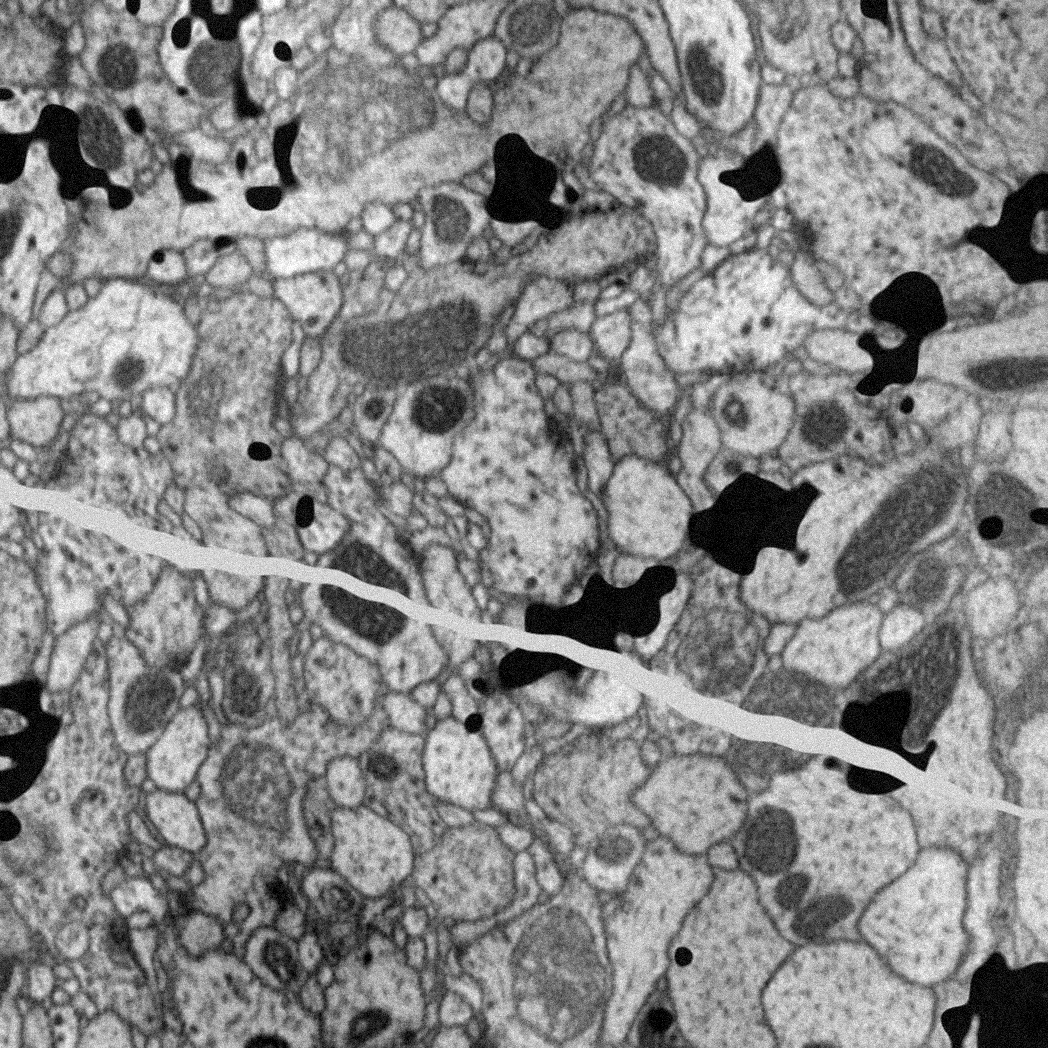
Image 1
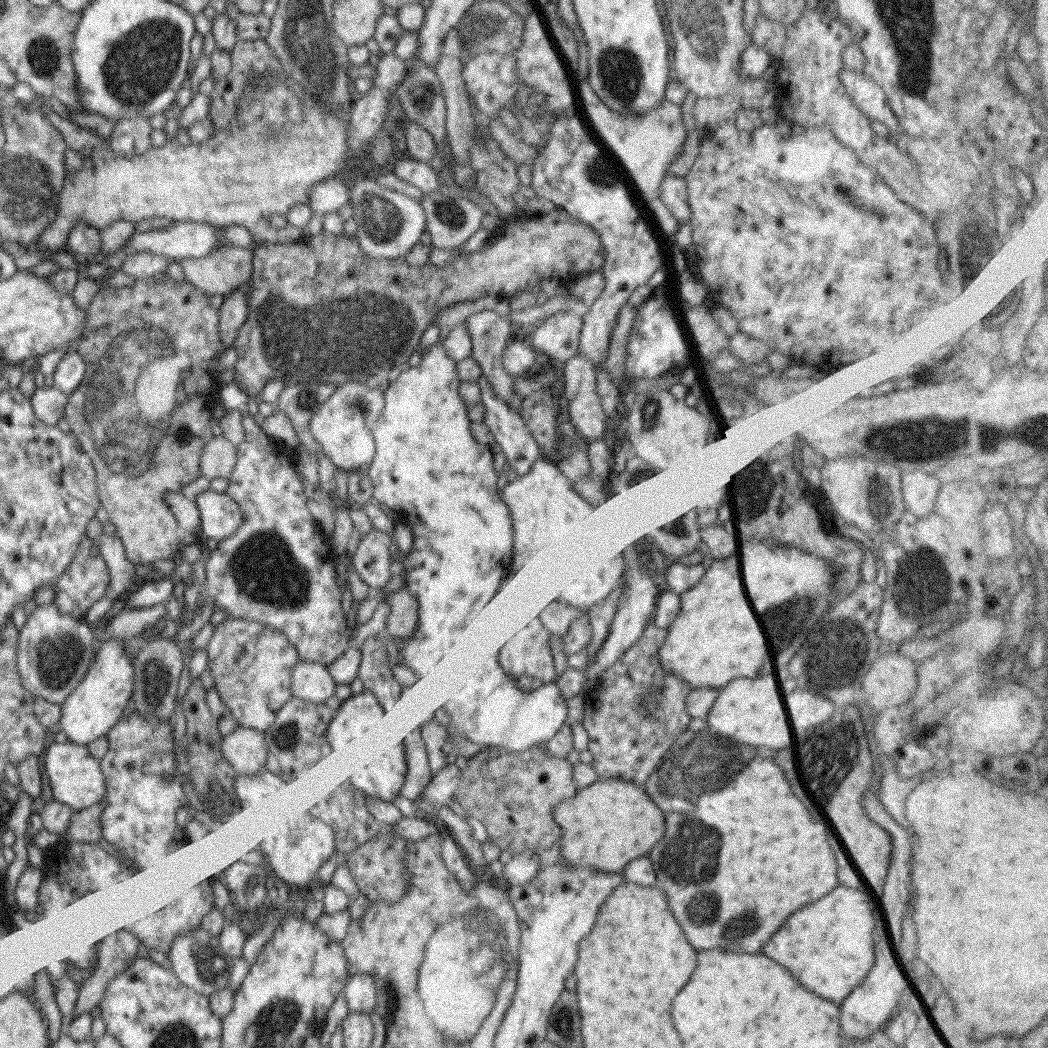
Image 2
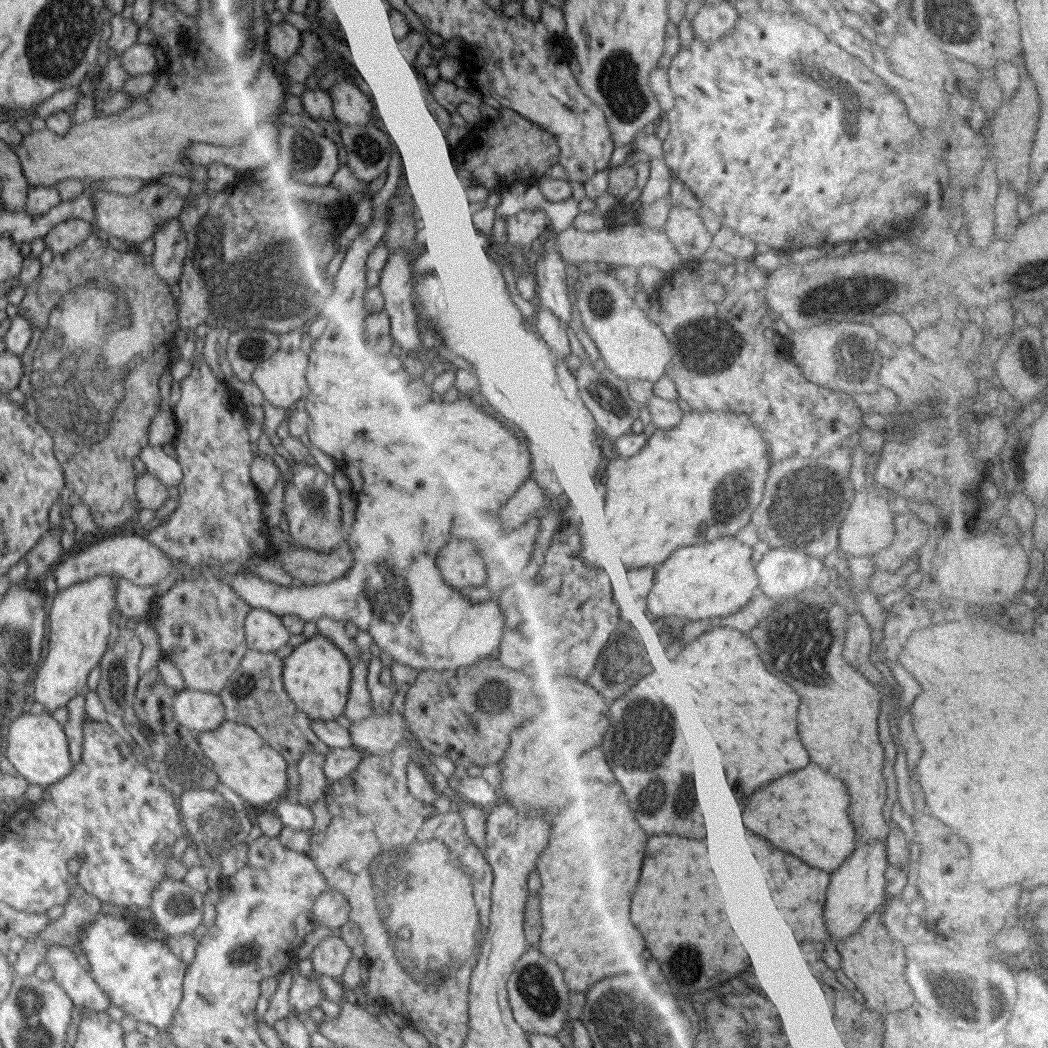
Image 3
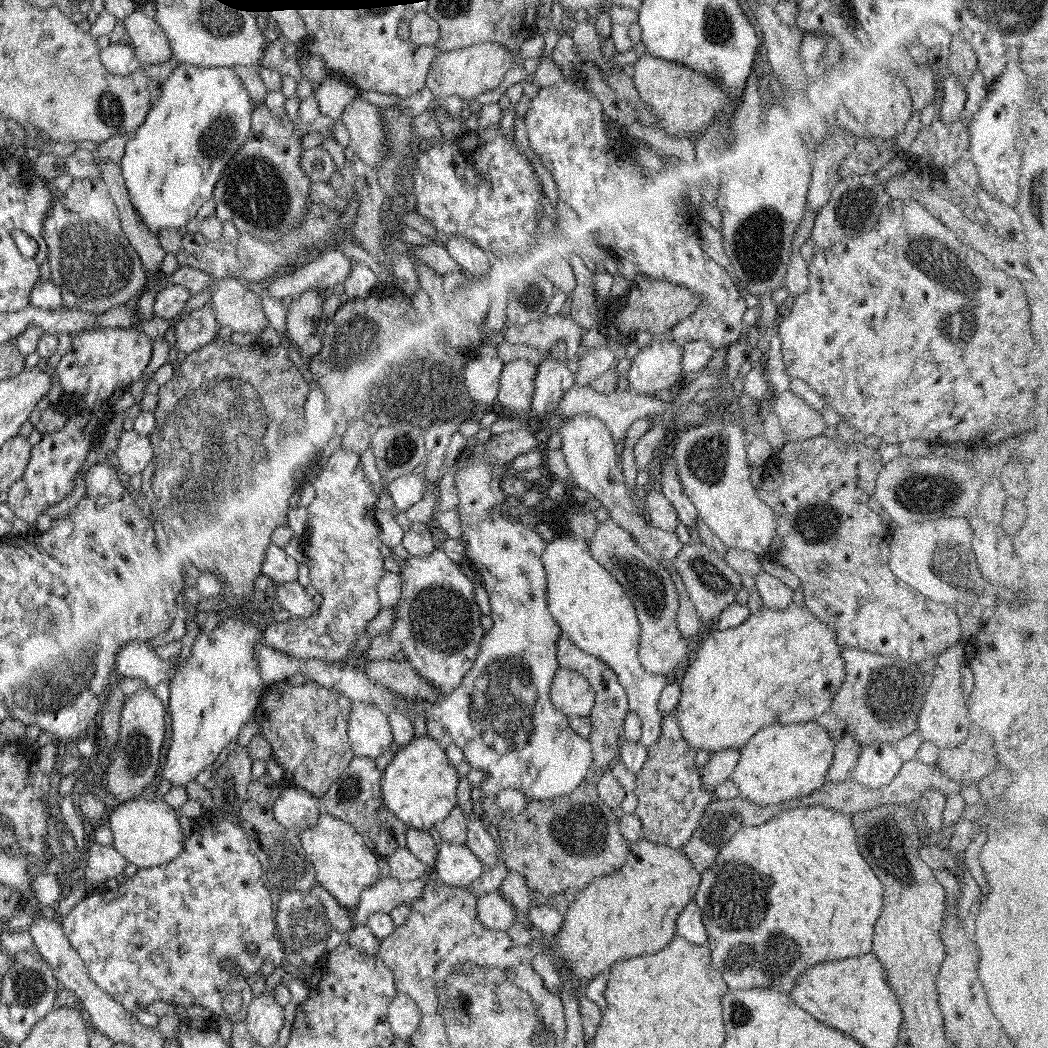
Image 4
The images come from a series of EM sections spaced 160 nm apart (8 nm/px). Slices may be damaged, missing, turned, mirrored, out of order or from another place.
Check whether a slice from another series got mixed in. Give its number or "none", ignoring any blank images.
none

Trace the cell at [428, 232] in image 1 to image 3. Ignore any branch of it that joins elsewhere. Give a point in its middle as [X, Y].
[310, 157]

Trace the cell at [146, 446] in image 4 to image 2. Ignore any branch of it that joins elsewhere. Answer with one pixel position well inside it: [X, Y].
[49, 404]

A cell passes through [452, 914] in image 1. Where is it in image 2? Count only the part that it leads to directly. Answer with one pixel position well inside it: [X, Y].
[377, 864]

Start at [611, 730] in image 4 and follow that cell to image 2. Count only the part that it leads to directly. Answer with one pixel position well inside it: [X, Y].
[556, 616]

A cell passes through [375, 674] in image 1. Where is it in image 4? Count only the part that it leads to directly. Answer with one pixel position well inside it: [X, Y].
[305, 723]

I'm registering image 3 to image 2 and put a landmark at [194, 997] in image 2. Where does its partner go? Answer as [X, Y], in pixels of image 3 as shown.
[158, 929]

